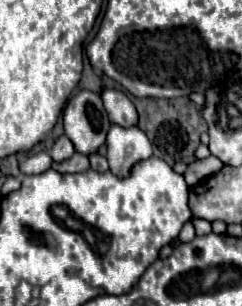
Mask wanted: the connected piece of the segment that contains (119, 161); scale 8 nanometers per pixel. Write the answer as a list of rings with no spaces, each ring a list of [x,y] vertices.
[[[112,124],[108,138],[106,138],[106,158],[110,164],[110,170],[116,176],[128,176],[132,164],[150,158],[152,156],[152,144],[148,136],[138,126],[118,126]]]

